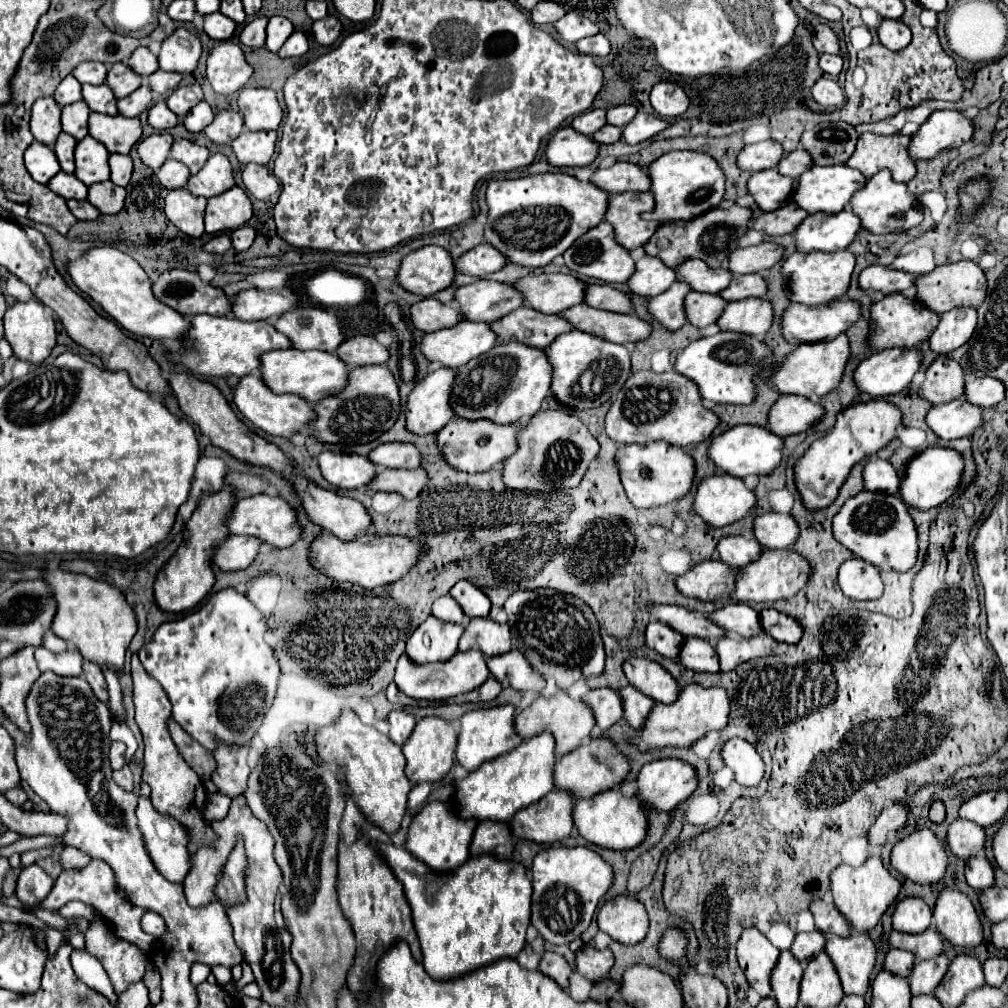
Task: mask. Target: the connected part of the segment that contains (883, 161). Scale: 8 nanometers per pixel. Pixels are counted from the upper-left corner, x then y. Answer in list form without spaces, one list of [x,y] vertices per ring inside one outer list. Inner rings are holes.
[[[863,133],[857,139],[855,151],[849,157],[847,165],[851,169],[861,171],[867,179],[873,177],[881,169],[889,169],[893,175],[893,181],[897,183],[907,183],[915,175],[915,163],[909,159],[907,145],[909,145],[907,135],[873,135],[873,133]]]

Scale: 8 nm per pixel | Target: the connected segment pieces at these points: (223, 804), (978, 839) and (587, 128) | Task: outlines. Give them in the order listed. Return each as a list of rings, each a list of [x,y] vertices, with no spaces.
[[[217,792],[209,796],[204,815],[208,821],[224,819],[229,811],[232,799],[225,794]]]
[[[957,819],[951,823],[947,831],[947,849],[951,851],[951,855],[967,861],[969,857],[983,853],[983,847],[985,847],[983,827],[977,827],[977,823],[969,823],[965,819]]]
[[[593,109],[583,115],[577,115],[571,123],[571,127],[575,131],[581,131],[581,135],[587,135],[587,137],[591,137],[603,125],[605,125],[605,109]]]

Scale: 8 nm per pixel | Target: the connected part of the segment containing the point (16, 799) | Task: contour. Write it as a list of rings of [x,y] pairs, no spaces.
[[[17,785],[17,787],[13,787],[13,789],[9,789],[7,793],[5,793],[5,797],[13,803],[13,805],[23,805],[25,801],[27,801],[27,795],[25,795],[25,791],[21,789],[21,785]]]

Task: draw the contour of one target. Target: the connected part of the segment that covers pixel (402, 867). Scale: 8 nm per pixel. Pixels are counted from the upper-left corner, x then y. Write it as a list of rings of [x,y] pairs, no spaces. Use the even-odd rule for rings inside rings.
[[[379,843],[377,853],[403,883],[423,951],[423,967],[433,979],[457,979],[499,959],[519,955],[531,917],[531,881],[523,865],[481,855],[481,859],[467,859],[453,873],[445,873],[443,881],[425,881],[431,871],[403,847]]]

